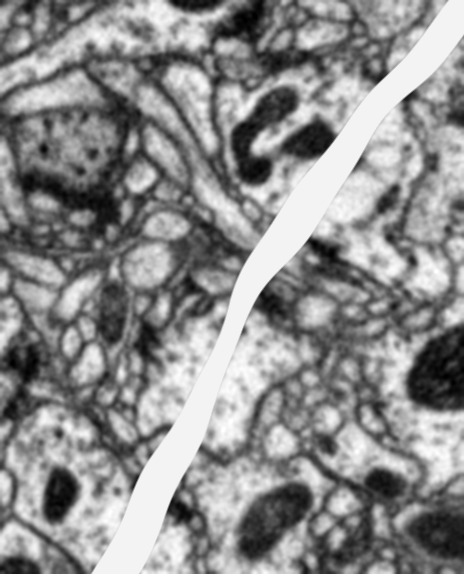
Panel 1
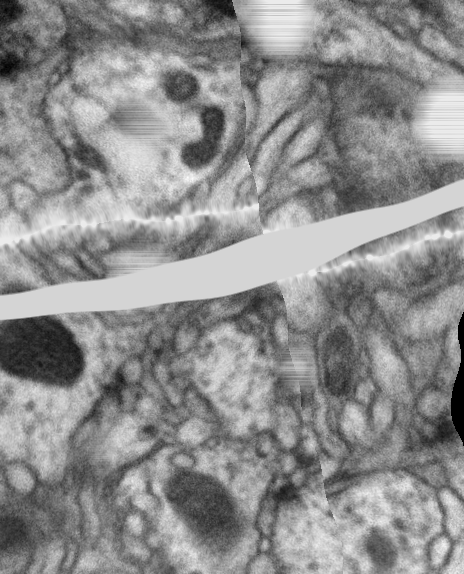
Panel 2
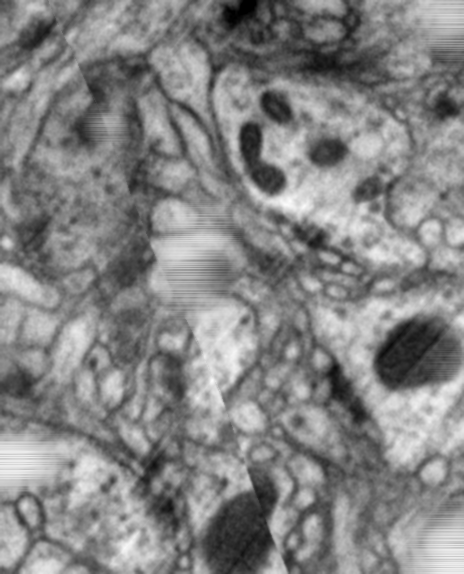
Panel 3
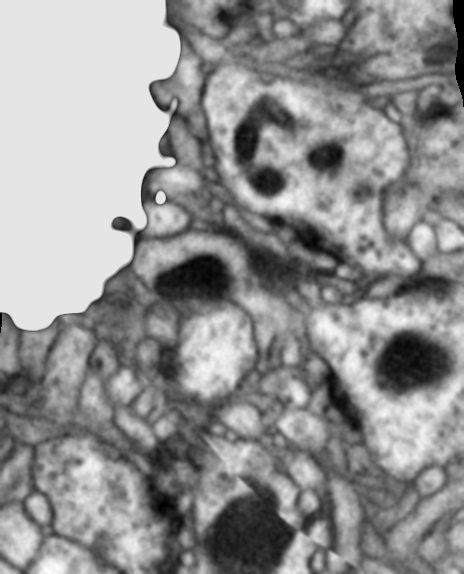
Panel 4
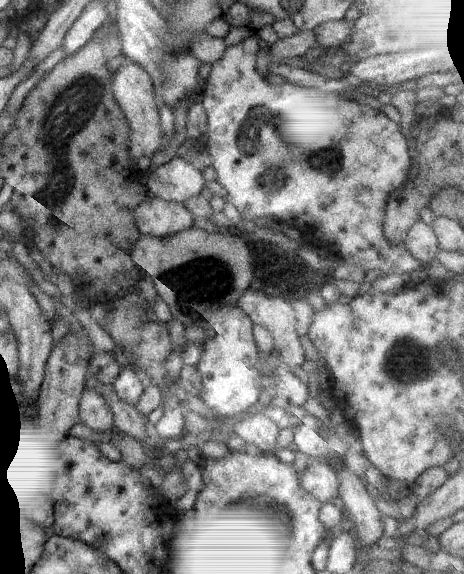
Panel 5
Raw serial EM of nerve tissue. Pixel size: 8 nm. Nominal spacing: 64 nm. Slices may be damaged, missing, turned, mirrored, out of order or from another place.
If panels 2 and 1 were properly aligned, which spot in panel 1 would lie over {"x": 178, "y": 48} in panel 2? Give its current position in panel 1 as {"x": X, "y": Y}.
{"x": 279, "y": 72}

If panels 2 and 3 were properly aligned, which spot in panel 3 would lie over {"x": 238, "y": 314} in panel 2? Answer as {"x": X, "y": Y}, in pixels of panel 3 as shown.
{"x": 218, "y": 290}

